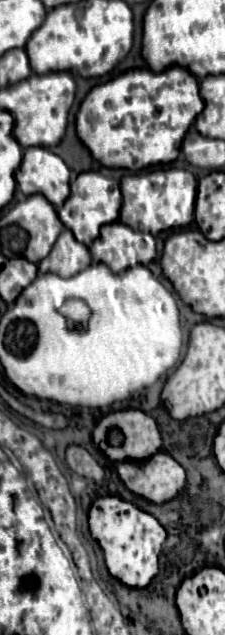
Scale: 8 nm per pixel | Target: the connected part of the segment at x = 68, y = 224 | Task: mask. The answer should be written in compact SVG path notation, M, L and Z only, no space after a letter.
M83 172L77 176L77 180L73 182L73 190L71 190L71 196L65 200L65 204L57 210L61 222L65 224L65 228L69 228L73 232L73 236L89 246L101 226L109 224L109 222L115 222L117 216L119 216L119 208L121 208L121 190L119 190L119 184L117 180L113 178L105 178L103 174L99 172Z

